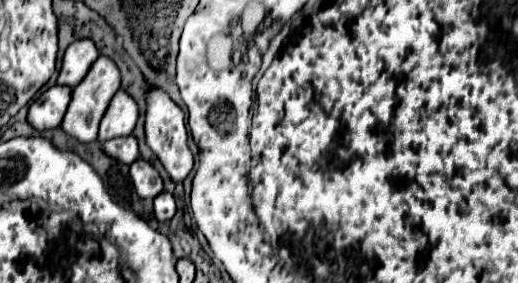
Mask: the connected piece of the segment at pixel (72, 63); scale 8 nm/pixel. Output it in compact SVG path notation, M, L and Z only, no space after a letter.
M76 39L64 53L58 83L76 87L84 79L92 63L98 59L98 55L98 47L92 39Z

